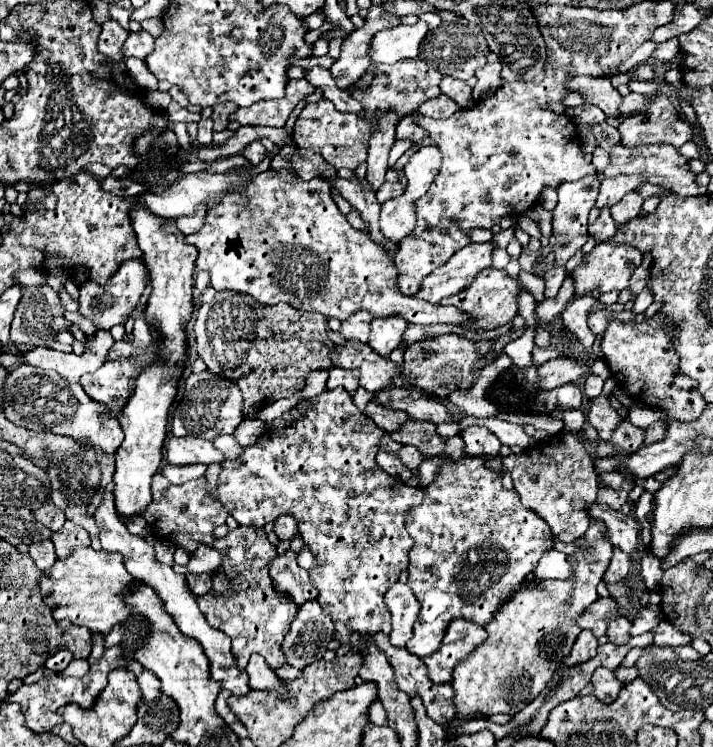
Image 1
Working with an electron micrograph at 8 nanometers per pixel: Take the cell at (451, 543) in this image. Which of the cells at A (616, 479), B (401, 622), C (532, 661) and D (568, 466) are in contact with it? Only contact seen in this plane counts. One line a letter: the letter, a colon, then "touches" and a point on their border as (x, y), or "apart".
A: apart
B: touches (418, 614)
C: touches (497, 611)
D: touches (535, 512)

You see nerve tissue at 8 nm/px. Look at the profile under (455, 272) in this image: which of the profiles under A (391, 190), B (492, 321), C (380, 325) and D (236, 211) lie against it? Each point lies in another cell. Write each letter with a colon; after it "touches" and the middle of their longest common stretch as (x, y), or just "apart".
A: apart
B: touches (466, 286)
C: apart
D: touches (426, 300)

